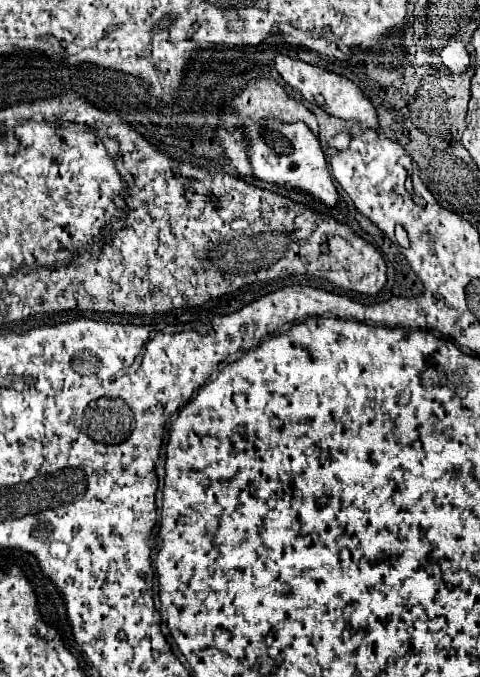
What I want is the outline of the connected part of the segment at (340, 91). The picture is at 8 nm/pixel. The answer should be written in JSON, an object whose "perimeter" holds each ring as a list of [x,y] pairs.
{"perimeter":[[[276,56],[276,70],[278,74],[284,78],[284,82],[296,90],[300,90],[300,94],[320,106],[324,112],[328,112],[330,116],[336,116],[340,120],[354,120],[354,122],[366,122],[368,128],[374,128],[376,132],[380,132],[380,124],[378,124],[378,114],[372,106],[372,102],[360,92],[360,88],[350,82],[348,78],[344,76],[338,76],[338,74],[332,74],[332,72],[326,72],[318,66],[312,66],[312,64],[306,64],[302,60],[292,60],[288,56]]]}

